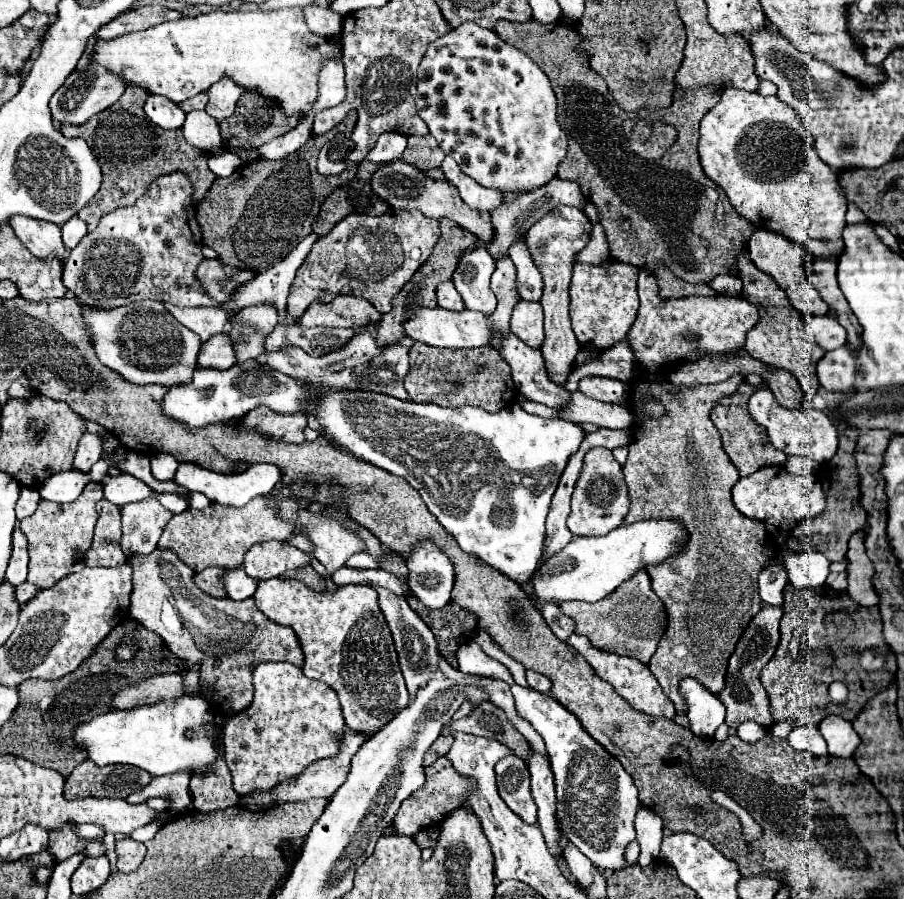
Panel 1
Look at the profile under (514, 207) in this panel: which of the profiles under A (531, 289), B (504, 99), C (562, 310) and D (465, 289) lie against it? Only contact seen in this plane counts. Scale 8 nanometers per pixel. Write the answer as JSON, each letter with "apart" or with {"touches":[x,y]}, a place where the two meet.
{"A":{"touches":[512,245]},"B":{"touches":[531,191]},"C":{"touches":[548,212]},"D":{"touches":[489,254]}}

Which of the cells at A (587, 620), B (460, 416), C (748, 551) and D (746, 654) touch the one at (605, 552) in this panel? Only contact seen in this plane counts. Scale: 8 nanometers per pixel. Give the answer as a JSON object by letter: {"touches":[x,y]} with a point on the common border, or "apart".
{"A":{"touches":[605,596]},"B":{"touches":[531,576]},"C":{"touches":[662,519]},"D":"apart"}

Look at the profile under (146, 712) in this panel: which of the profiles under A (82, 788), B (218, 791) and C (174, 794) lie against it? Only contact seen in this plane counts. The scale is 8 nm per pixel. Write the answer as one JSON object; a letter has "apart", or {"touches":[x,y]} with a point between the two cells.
{"A":{"touches":[122,764]},"B":{"touches":[208,767]},"C":{"touches":[172,773]}}

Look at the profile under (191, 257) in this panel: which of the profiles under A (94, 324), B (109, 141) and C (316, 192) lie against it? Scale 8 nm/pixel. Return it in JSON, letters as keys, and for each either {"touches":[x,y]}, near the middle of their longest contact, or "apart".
{"A":{"touches":[122,305]},"B":{"touches":[144,193]},"C":{"touches":[198,224]}}

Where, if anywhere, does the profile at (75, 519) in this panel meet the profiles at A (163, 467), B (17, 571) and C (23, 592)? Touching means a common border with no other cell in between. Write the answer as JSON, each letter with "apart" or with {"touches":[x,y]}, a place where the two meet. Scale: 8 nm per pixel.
{"A":"apart","B":{"touches":[26,549]},"C":{"touches":[33,584]}}

